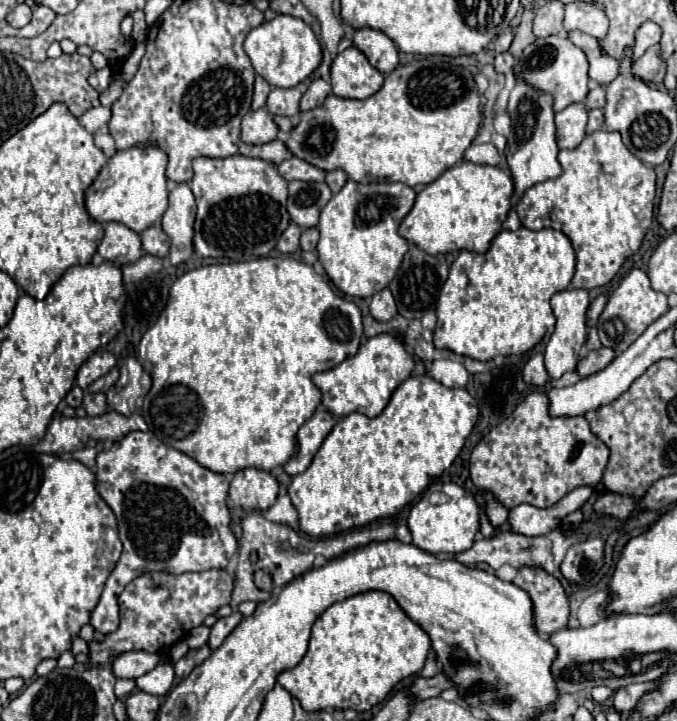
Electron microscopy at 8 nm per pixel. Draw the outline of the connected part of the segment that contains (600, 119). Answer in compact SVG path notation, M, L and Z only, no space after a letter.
M589 110L589 124L587 124L587 132L595 132L603 126L605 122L605 116L603 116L603 110Z

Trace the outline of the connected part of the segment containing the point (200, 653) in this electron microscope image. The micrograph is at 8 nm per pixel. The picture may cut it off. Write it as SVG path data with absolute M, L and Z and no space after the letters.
M207 644L201 646L201 648L197 648L197 650L189 650L189 652L175 664L175 674L177 674L179 678L185 678L187 674L191 674L191 670L193 670L195 666L203 664L209 656L211 656L211 648L209 648Z

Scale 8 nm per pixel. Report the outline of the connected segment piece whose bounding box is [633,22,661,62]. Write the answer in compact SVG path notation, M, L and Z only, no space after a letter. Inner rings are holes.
M645 22L641 28L639 28L639 34L637 34L637 44L635 44L635 52L633 52L633 62L639 60L647 48L655 46L661 38L661 30L659 26L655 26L653 22Z

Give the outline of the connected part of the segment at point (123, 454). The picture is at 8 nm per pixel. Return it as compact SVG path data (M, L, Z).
M129 432L123 436L123 440L113 442L109 450L101 450L97 454L97 492L101 498L109 504L109 508L115 512L119 522L119 538L123 542L123 552L113 568L109 580L105 582L105 590L101 594L101 600L97 608L91 614L91 626L97 632L111 634L119 628L121 616L119 616L119 594L125 590L125 586L135 580L137 576L161 570L169 574L183 574L183 572L205 572L205 570L225 570L231 556L237 552L239 544L231 530L231 514L227 508L227 488L229 482L223 474L217 474L187 454L165 446L155 438L153 432Z

